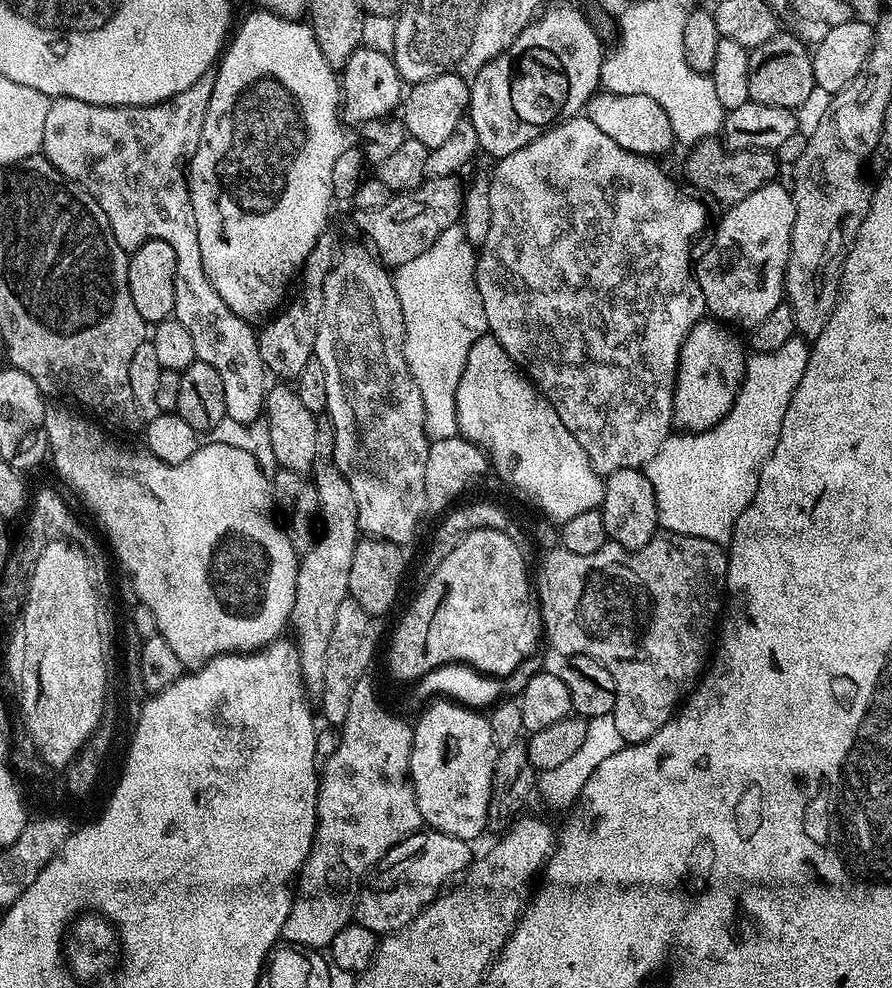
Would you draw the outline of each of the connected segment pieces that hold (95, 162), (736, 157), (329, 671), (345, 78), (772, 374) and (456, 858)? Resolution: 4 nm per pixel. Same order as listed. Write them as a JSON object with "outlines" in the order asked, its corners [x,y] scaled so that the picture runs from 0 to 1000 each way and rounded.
{"outlines":[[[[237,76],[228,77],[226,79],[222,79],[222,83],[217,83],[217,87],[197,94],[197,96],[192,97],[188,101],[183,101],[180,105],[168,105],[164,109],[115,109],[109,105],[92,103],[87,99],[78,99],[77,97],[62,98],[55,104],[52,111],[52,132],[49,133],[47,156],[71,178],[82,182],[84,186],[91,186],[105,200],[105,204],[110,204],[110,209],[114,209],[114,217],[119,217],[119,221],[123,221],[123,233],[128,233],[128,241],[132,241],[132,249],[137,249],[140,255],[148,256],[151,251],[159,249],[165,243],[180,243],[182,245],[191,245],[191,249],[195,249],[195,257],[197,258],[195,322],[200,326],[204,326],[204,330],[209,330],[213,343],[217,346],[217,358],[220,362],[226,366],[231,366],[231,370],[240,370],[240,374],[244,374],[244,383],[249,383],[249,399],[253,399],[252,422],[261,424],[267,428],[280,429],[293,424],[296,407],[303,392],[303,378],[296,371],[294,358],[289,354],[289,346],[287,345],[289,339],[288,333],[279,325],[272,324],[270,320],[265,320],[262,314],[258,314],[258,310],[253,310],[253,306],[249,306],[249,298],[244,298],[244,294],[240,294],[235,281],[231,281],[231,273],[226,269],[226,249],[222,249],[222,229],[217,225],[217,209],[215,207],[213,178],[211,175],[215,158],[222,152],[222,144],[226,140],[226,128],[231,123],[231,111],[235,103],[235,95],[238,94],[238,83],[239,78]]],[[[795,140],[775,147],[771,158],[771,182],[780,190],[786,190],[794,198],[808,202],[812,209],[827,205],[832,200],[845,196],[854,188],[867,185],[877,174],[870,165],[869,153],[822,154],[812,149],[806,141]]],[[[393,604],[383,607],[374,628],[374,641],[371,642],[369,657],[365,658],[365,677],[362,698],[358,701],[359,717],[364,729],[382,736],[391,722],[392,702],[396,694],[407,687],[422,658],[420,629],[413,619],[397,609]]],[[[406,47],[388,63],[380,74],[381,95],[383,98],[383,121],[387,127],[402,128],[416,121],[428,121],[441,116],[450,108],[455,92],[454,82],[448,80],[444,64],[438,56],[426,49]]],[[[889,342],[867,356],[840,359],[834,386],[814,420],[790,437],[753,439],[738,451],[738,460],[720,476],[733,492],[743,537],[791,545],[808,553],[821,546],[825,526],[845,504],[852,474],[872,447],[881,411],[904,379],[907,355],[900,343]]],[[[488,840],[464,842],[461,846],[455,847],[450,854],[443,854],[422,873],[422,878],[407,892],[404,905],[399,908],[398,934],[410,937],[410,941],[423,945],[438,945],[448,939],[454,939],[465,927],[470,927],[474,919],[479,919],[490,907],[494,906],[496,900],[503,894],[501,891],[510,883],[516,885],[524,880],[531,866],[531,862],[525,858],[528,858],[526,851],[515,850],[504,844]]]]}

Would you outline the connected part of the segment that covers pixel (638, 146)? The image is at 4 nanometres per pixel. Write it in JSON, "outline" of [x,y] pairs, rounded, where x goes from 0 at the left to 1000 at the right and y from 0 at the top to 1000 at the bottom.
{"outline":[[[669,92],[657,102],[657,116],[675,136],[688,140],[697,152],[706,152],[716,158],[740,160],[740,157],[756,146],[751,119],[747,119],[747,111],[733,103],[733,99],[724,99],[724,95],[697,95],[689,97],[686,93]]]}

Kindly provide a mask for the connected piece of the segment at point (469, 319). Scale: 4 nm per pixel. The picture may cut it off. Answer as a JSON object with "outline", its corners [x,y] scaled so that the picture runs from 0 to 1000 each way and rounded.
{"outline":[[[511,226],[496,237],[469,261],[447,268],[439,284],[451,306],[453,357],[455,370],[473,399],[478,415],[478,435],[485,446],[504,444],[516,436],[511,400],[527,350],[547,336],[540,298],[536,298],[534,261],[536,255],[519,226]]]}

